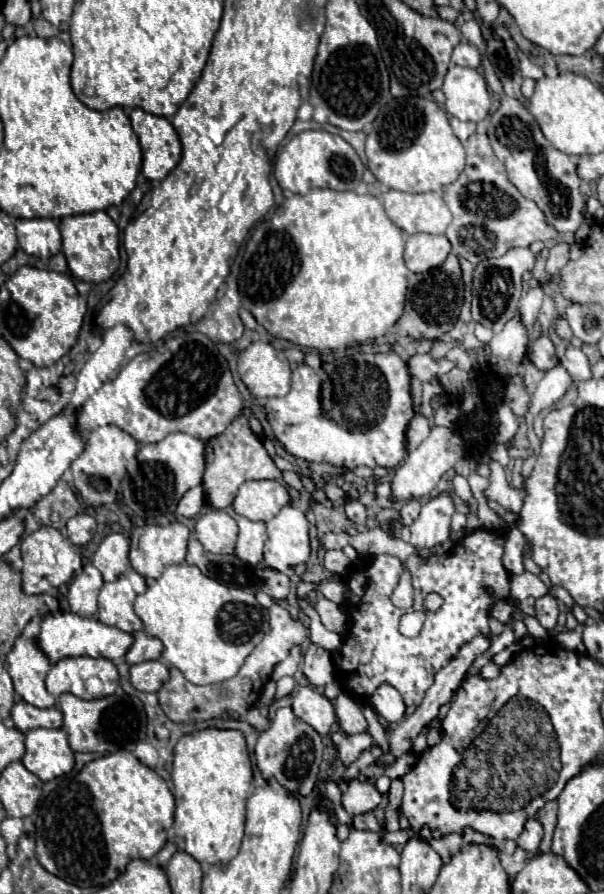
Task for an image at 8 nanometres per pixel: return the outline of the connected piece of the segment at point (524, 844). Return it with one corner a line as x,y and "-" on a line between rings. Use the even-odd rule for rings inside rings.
530,818
528,822
526,822
526,826
524,826
524,832
520,834
520,838
516,840
518,842
518,846
520,848
524,848
526,852
536,852
538,850
538,844
540,844
540,840
542,840
542,824
536,820
536,818

